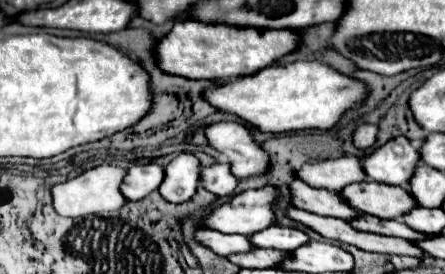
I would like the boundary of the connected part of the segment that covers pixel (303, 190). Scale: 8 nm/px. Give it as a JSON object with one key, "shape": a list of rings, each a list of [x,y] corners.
{"shape":[[[291,178],[291,206],[319,214],[319,216],[333,216],[341,220],[351,220],[351,216],[357,216],[353,208],[335,192],[311,188],[299,178]]]}

